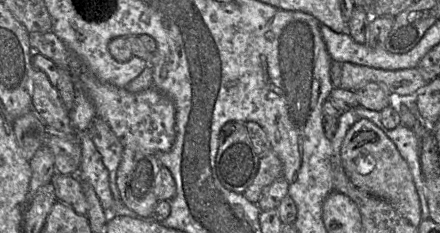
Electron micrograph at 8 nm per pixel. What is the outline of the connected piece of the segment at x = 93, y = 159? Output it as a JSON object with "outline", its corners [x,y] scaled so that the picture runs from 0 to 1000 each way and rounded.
{"outline":[[[200,567],[173,571],[184,622],[184,695],[175,755],[184,781],[202,785],[211,803],[234,901],[248,910],[261,858],[248,807],[245,734]]]}

